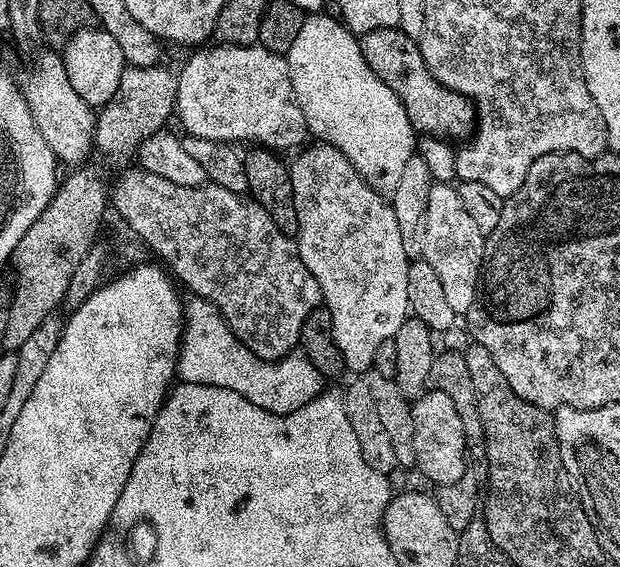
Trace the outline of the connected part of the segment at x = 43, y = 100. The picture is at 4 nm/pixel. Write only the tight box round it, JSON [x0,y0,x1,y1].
[22,50,97,165]

